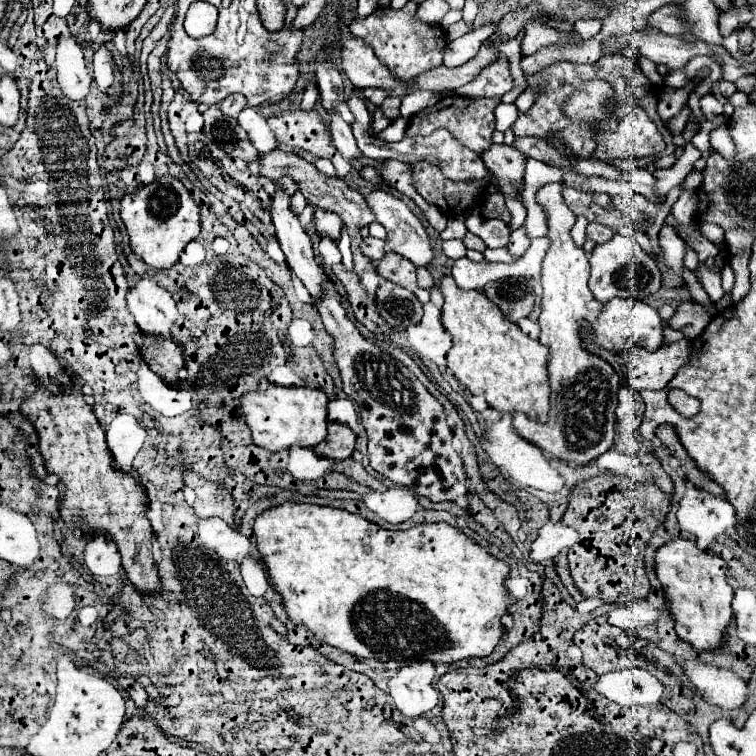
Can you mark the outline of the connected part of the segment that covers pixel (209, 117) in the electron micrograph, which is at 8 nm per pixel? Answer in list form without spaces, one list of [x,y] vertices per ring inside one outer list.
[[[219,103],[209,105],[203,111],[203,131],[209,141],[213,141],[217,147],[221,147],[229,157],[239,157],[243,161],[257,161],[259,151],[251,145],[247,133],[243,127],[237,123],[237,119],[229,119]]]

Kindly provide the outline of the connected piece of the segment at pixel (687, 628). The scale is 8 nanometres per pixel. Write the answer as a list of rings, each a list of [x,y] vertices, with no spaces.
[[[677,537],[657,547],[655,573],[665,591],[665,603],[675,619],[677,635],[695,649],[715,649],[723,643],[723,631],[733,617],[733,587],[727,583],[727,563],[719,555],[699,549],[695,541]]]

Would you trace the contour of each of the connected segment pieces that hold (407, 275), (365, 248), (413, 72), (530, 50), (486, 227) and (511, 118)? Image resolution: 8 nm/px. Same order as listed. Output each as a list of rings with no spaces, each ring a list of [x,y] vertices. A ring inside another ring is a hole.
[[[389,251],[377,265],[377,271],[381,277],[385,277],[387,281],[393,281],[395,285],[401,285],[401,287],[411,287],[415,283],[415,269],[417,267],[409,259],[401,257],[393,251]]]
[[[367,237],[361,241],[361,253],[373,261],[379,261],[385,255],[385,241],[375,239],[375,237]]]
[[[407,3],[403,9],[391,9],[391,7],[377,7],[369,17],[355,17],[349,23],[349,29],[355,37],[361,37],[377,55],[377,59],[387,65],[389,73],[403,81],[409,83],[413,77],[443,65],[443,51],[447,45],[445,31],[439,25],[423,25],[419,21],[413,21],[417,3]]]
[[[529,21],[525,25],[525,37],[521,41],[521,53],[524,56],[531,55],[543,45],[561,43],[563,39],[569,39],[569,37],[573,37],[573,31],[557,33],[557,29],[549,29],[547,25],[541,25],[537,21]]]
[[[469,215],[465,221],[467,229],[483,239],[483,243],[489,249],[505,247],[509,243],[509,227],[503,221],[481,217],[481,215]]]
[[[503,103],[503,105],[497,105],[497,109],[495,109],[495,119],[497,119],[497,129],[499,131],[509,129],[515,123],[517,117],[519,117],[519,109],[515,105]]]

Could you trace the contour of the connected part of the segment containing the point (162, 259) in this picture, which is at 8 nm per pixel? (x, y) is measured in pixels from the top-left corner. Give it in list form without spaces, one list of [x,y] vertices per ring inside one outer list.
[[[163,175],[121,199],[121,219],[127,227],[133,253],[155,269],[169,269],[179,259],[183,247],[199,235],[201,209],[181,179]]]

